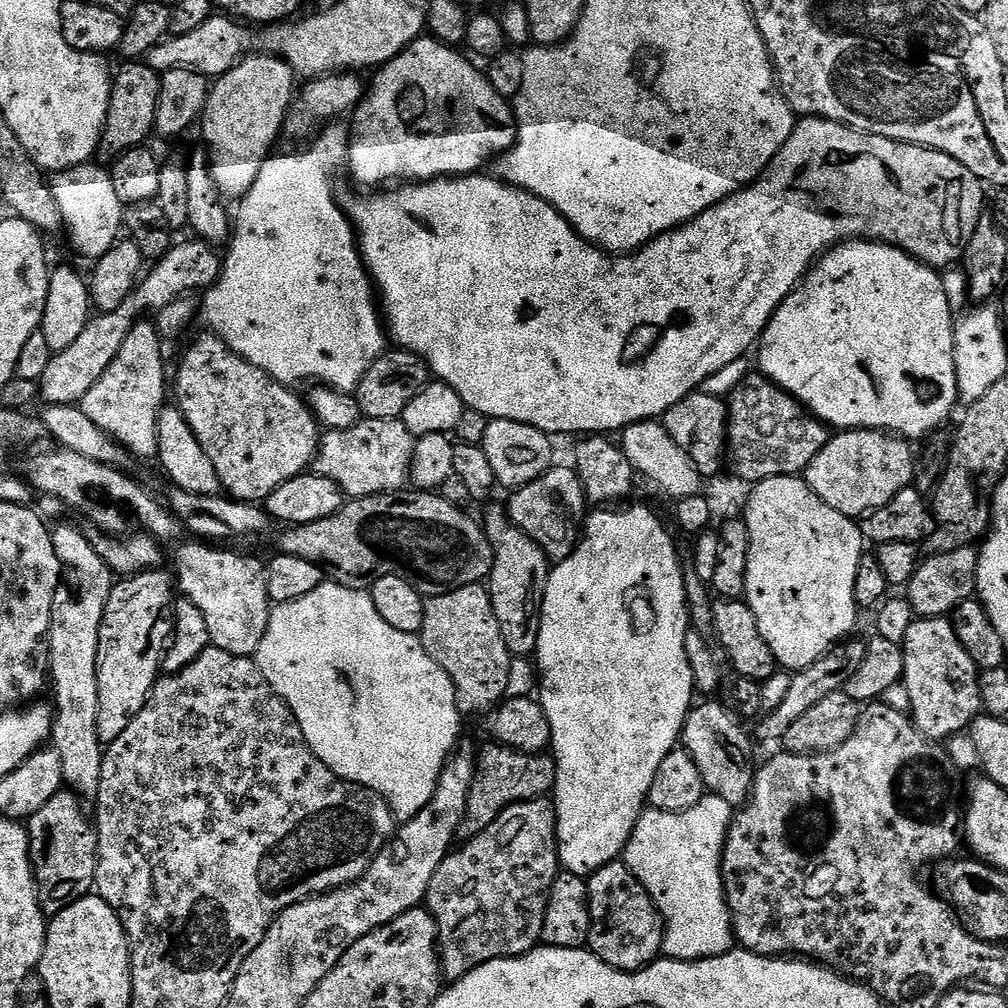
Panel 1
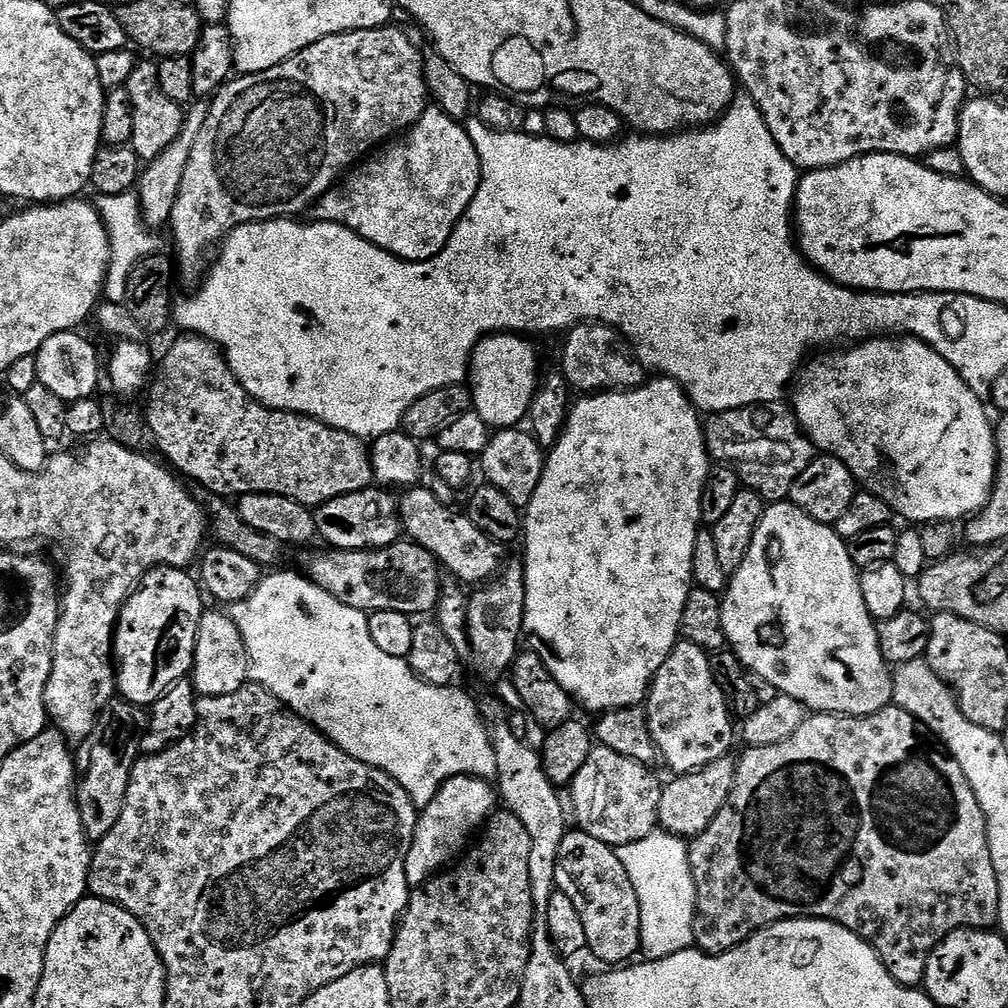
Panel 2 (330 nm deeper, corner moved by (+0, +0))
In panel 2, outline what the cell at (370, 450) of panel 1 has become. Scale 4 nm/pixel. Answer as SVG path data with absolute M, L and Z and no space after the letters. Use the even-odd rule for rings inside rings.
M424 487L407 489L401 495L404 497L399 497L398 507L403 535L413 544L422 546L430 555L435 556L447 571L449 568L461 585L480 586L491 581L502 568L501 545L491 540L482 530L478 530L478 526L470 522L467 514L463 511L451 512L430 489Z

